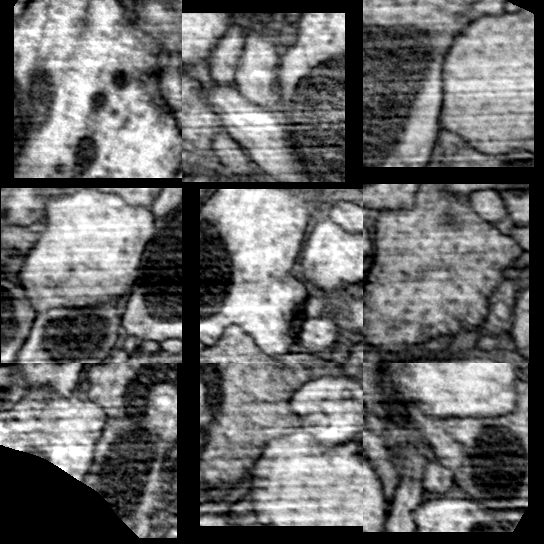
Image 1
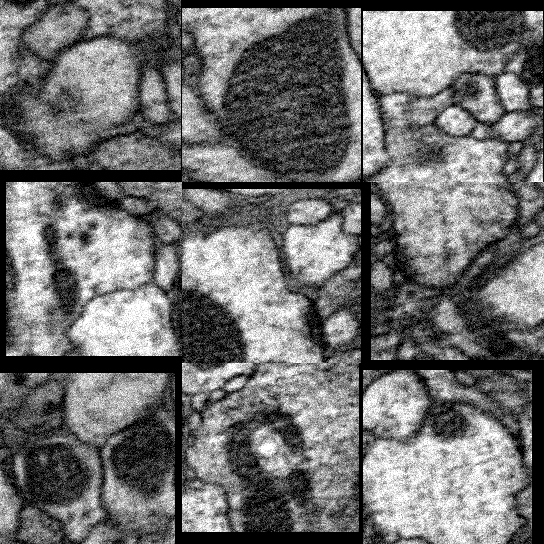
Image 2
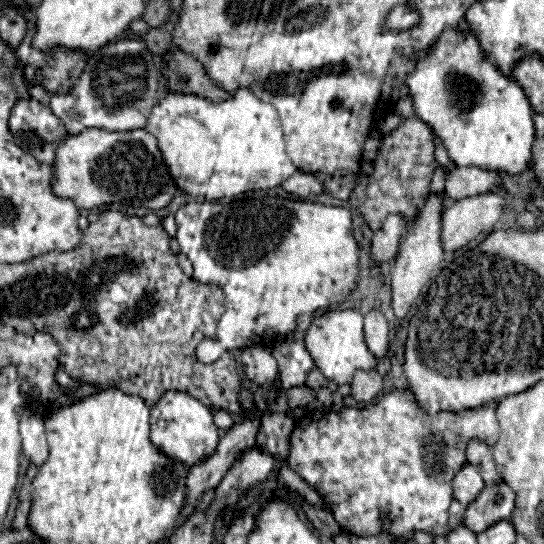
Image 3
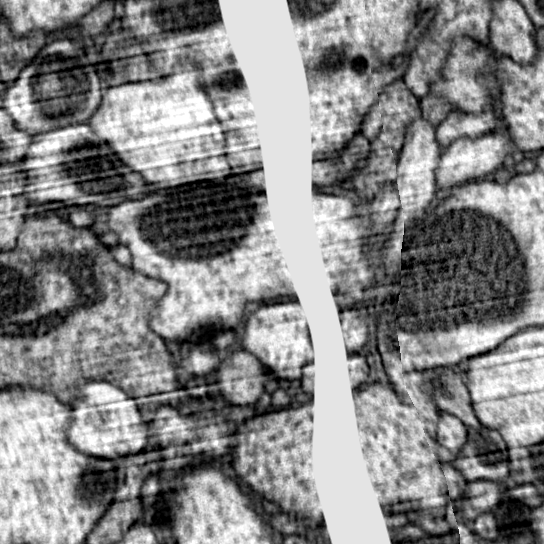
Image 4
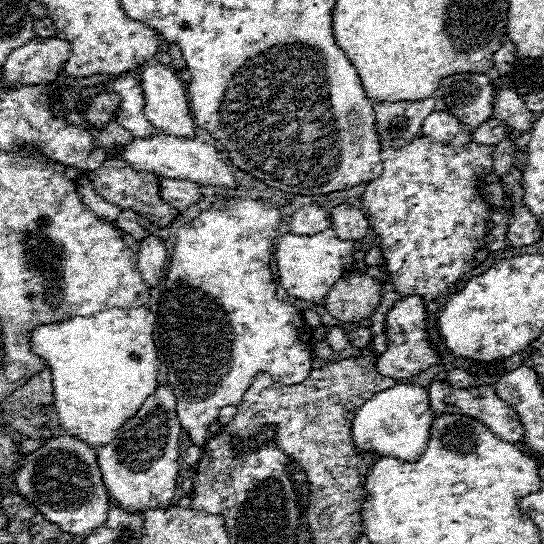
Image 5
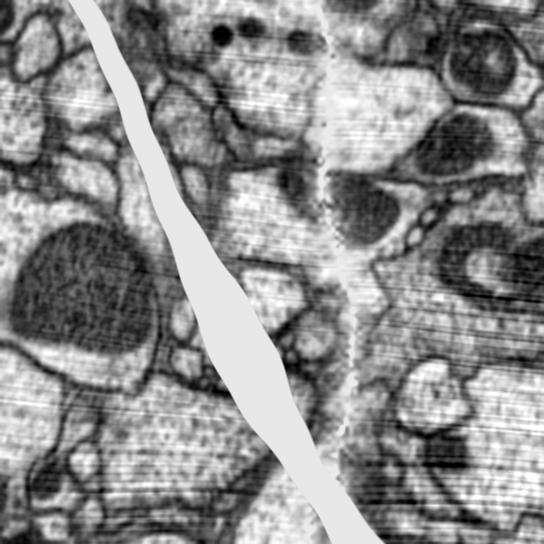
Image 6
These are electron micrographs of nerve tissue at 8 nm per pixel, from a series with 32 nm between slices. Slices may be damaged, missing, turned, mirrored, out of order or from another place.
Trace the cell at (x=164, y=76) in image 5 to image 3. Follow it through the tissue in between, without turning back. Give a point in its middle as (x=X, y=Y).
(x=467, y=218)

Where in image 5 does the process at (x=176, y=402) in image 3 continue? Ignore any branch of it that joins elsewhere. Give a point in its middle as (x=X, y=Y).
(x=397, y=423)

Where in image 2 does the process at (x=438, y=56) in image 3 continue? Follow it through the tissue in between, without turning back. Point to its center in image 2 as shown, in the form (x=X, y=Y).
(x=93, y=85)

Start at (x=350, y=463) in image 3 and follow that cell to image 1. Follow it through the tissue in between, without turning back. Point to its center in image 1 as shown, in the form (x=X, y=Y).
(x=434, y=269)

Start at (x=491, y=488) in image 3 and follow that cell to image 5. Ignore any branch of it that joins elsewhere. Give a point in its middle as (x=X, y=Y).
(x=471, y=96)

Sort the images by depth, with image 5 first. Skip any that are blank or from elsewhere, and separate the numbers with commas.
5, 4, 6, 1, 2, 3

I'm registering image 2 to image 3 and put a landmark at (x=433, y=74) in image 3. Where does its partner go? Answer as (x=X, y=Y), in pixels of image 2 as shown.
(x=48, y=137)

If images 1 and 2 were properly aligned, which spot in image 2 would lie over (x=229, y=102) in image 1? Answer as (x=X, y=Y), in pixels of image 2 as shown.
(x=175, y=133)

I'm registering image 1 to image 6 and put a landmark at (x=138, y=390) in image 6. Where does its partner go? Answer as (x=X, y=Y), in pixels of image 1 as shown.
(x=405, y=211)

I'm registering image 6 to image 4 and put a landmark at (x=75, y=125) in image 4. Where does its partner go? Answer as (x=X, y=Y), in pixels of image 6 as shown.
(x=470, y=103)

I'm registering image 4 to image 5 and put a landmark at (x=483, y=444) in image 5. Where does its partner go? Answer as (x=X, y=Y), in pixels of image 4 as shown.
(x=83, y=510)

